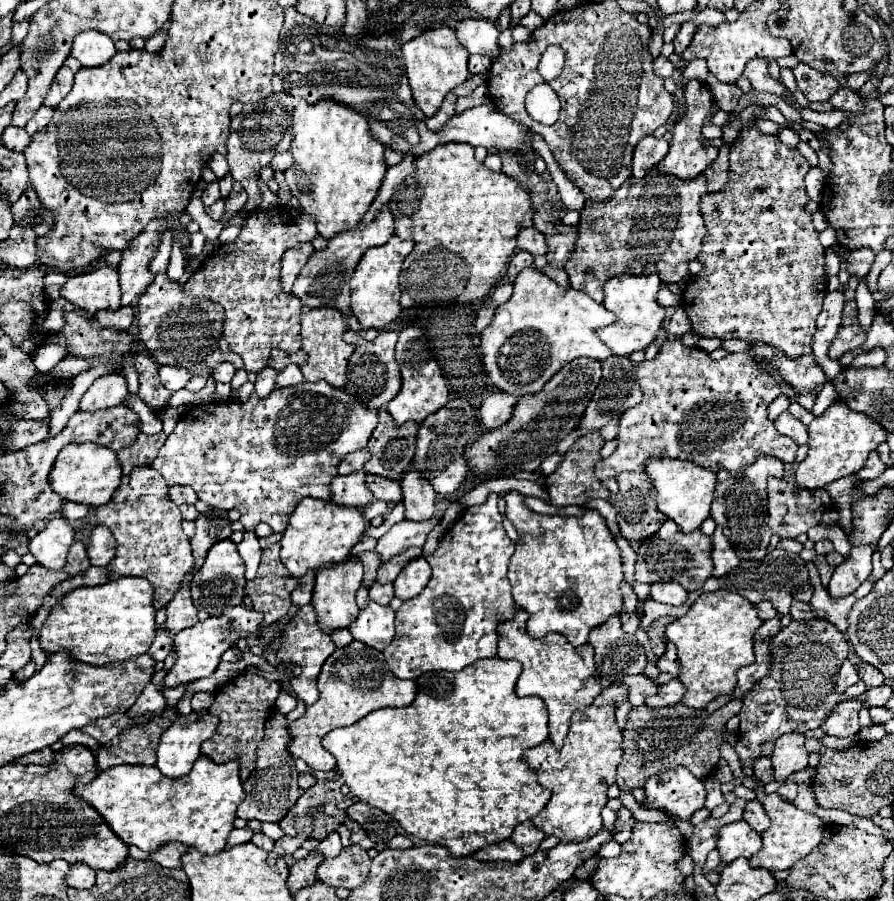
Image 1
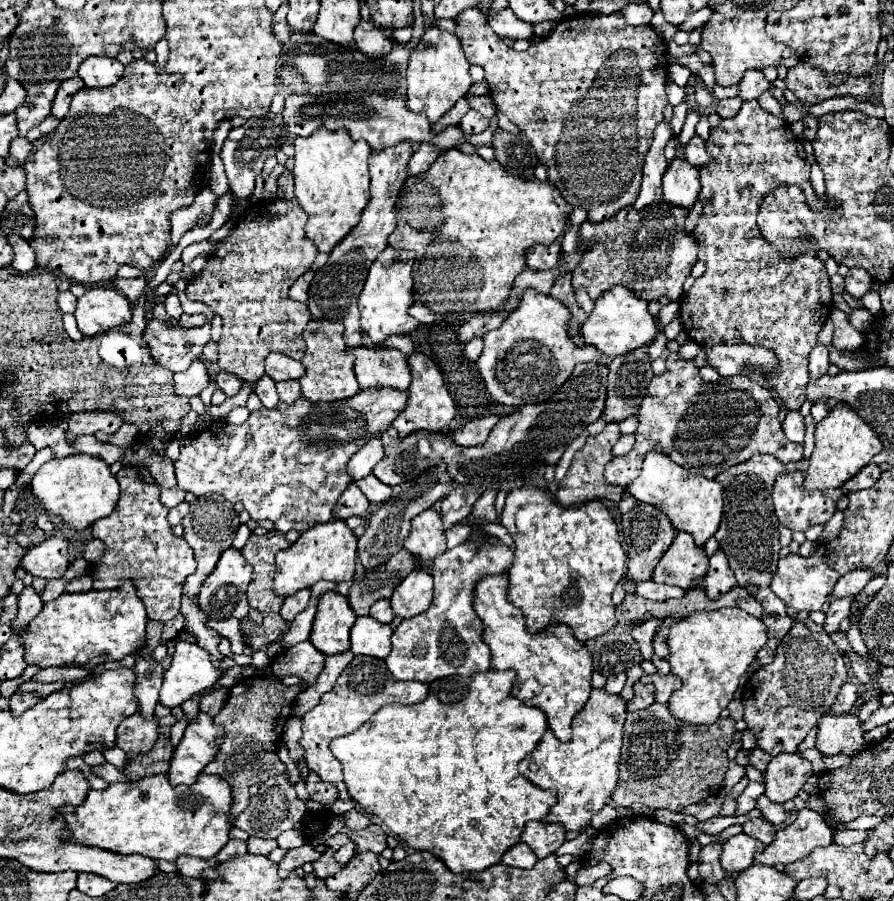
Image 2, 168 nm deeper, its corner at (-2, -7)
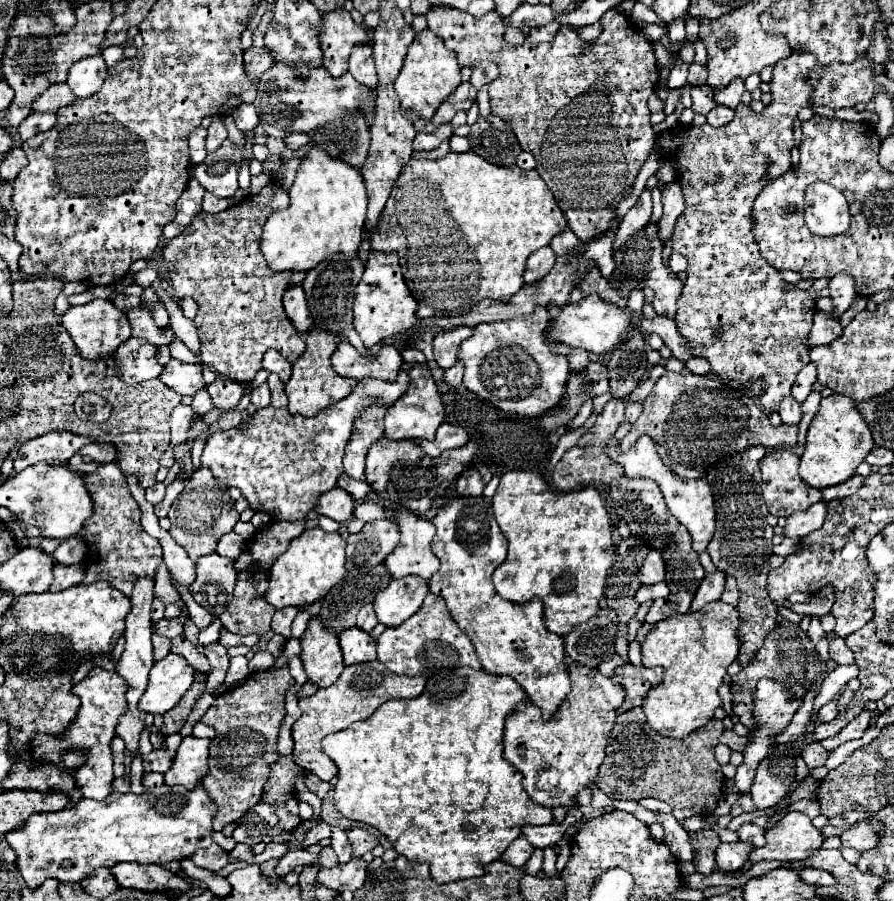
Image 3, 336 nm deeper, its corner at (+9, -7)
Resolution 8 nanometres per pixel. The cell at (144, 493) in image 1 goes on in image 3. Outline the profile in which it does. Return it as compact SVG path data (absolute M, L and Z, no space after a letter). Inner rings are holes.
M117 463L101 465L93 473L83 473L85 487L93 499L93 515L85 523L85 541L89 545L89 561L87 575L83 583L107 581L111 587L129 595L133 583L141 575L155 575L157 565L161 563L161 545L157 539L145 533L139 523L141 511L137 503L131 499L129 485L125 483L125 475L121 473Z

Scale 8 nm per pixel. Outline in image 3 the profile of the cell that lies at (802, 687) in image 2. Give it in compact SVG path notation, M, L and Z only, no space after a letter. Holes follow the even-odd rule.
M781 621L777 623L777 627L767 635L763 647L759 651L755 651L753 659L749 661L747 667L743 667L737 675L733 675L731 679L731 695L733 695L733 713L739 717L739 721L743 725L755 727L755 719L753 719L753 691L759 679L769 677L773 681L781 681L785 687L791 687L795 697L801 697L811 689L813 681L817 681L817 675L821 671L825 671L827 665L819 661L817 651L813 649L813 643L809 641L807 633L799 629L799 625L791 623L791 621Z

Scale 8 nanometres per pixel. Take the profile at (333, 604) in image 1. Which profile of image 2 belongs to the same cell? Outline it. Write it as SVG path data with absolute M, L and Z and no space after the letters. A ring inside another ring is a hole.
M326 591L318 599L318 609L310 633L310 641L318 651L326 655L342 653L350 649L350 627L356 615L348 607L348 599L336 591Z

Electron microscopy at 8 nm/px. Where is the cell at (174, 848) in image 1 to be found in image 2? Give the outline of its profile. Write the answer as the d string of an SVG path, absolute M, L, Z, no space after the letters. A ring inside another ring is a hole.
M180 855L176 861L178 873L186 877L196 877L196 879L218 879L218 873L214 871L214 865L204 859L194 859L188 855Z

